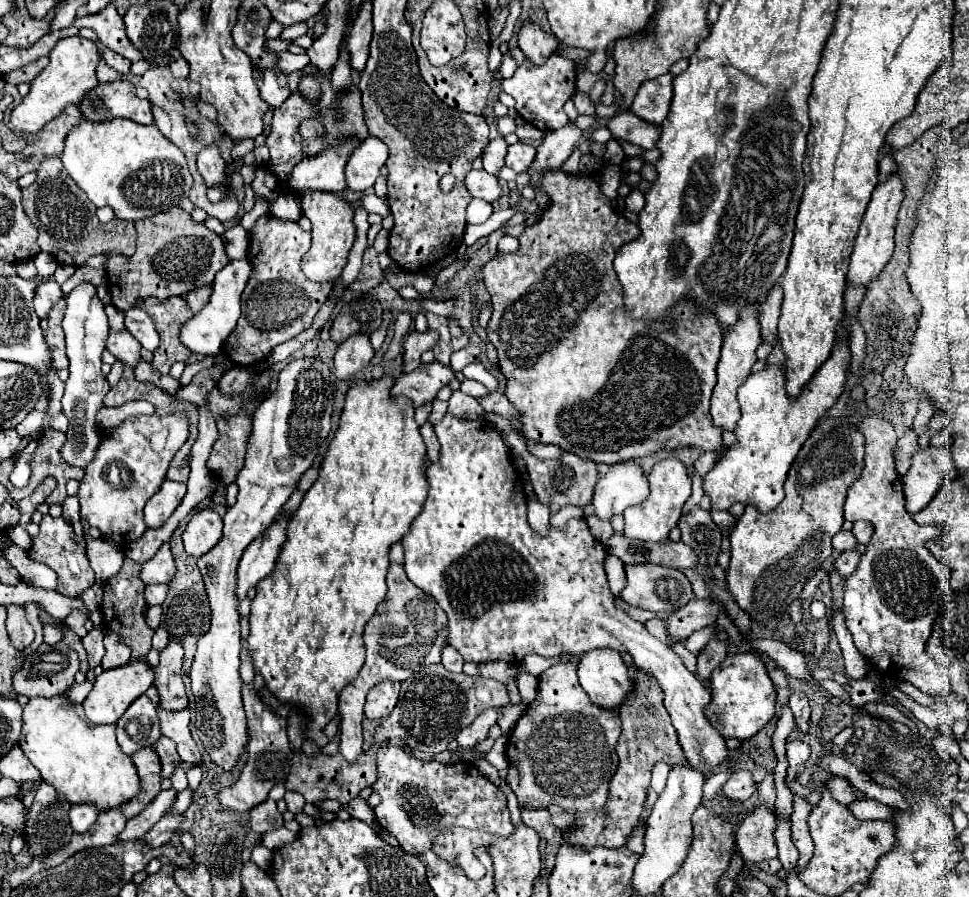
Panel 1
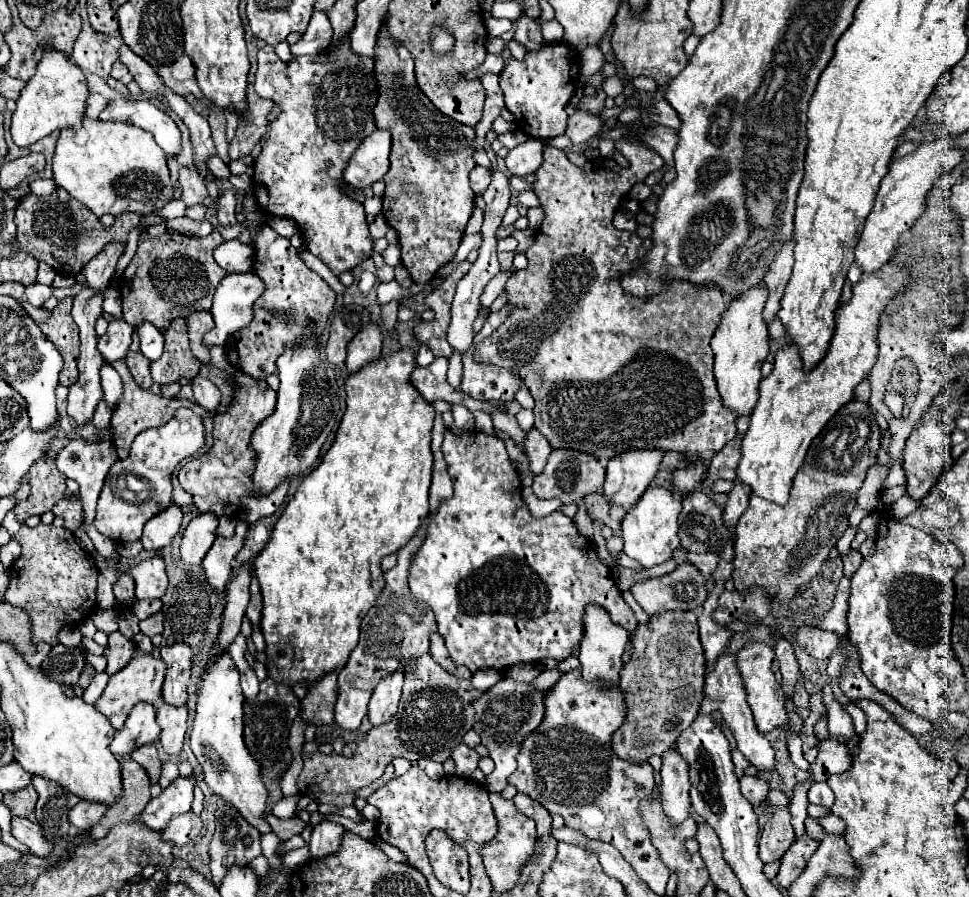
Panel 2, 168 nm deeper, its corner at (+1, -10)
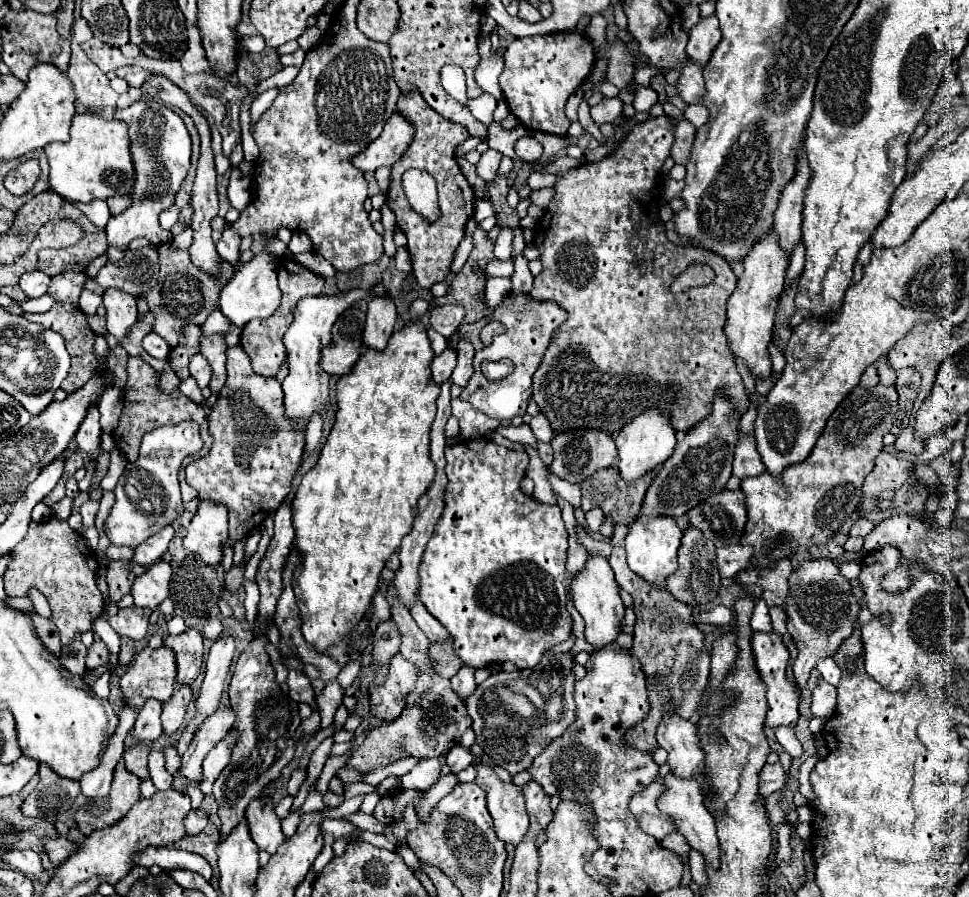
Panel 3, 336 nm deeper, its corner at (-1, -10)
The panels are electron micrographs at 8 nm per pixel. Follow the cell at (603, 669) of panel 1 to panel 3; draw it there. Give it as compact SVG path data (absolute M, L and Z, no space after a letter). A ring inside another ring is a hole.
M590 557L586 567L574 579L572 593L574 593L574 607L584 617L584 623L586 623L586 629L584 629L586 641L596 649L614 643L618 639L618 635L622 633L624 603L618 595L618 585L614 581L610 563L604 557Z

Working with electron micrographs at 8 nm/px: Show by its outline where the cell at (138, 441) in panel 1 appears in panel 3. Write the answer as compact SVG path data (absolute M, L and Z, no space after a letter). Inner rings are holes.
M182 421L178 425L154 429L142 439L140 453L136 463L128 463L118 485L114 489L114 505L110 515L104 521L104 529L112 545L130 545L138 547L150 535L158 533L162 527L174 523L182 511L180 499L180 485L178 485L178 471L182 461L188 455L198 453L204 447L200 437L200 427L194 421Z

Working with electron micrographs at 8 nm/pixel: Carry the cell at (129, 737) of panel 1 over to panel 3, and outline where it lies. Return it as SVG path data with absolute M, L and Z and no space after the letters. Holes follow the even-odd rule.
M148 699L144 707L138 711L138 719L132 729L134 741L140 743L152 743L162 735L162 723L160 723L162 703L156 699Z

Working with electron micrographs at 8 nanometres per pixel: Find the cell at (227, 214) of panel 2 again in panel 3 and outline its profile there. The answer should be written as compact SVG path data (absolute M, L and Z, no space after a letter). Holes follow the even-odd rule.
M226 223L224 231L222 231L222 237L220 237L220 241L216 243L218 255L220 255L224 261L236 265L236 263L238 263L238 257L240 257L238 245L240 245L240 235L236 233L236 229L234 229L230 223Z

